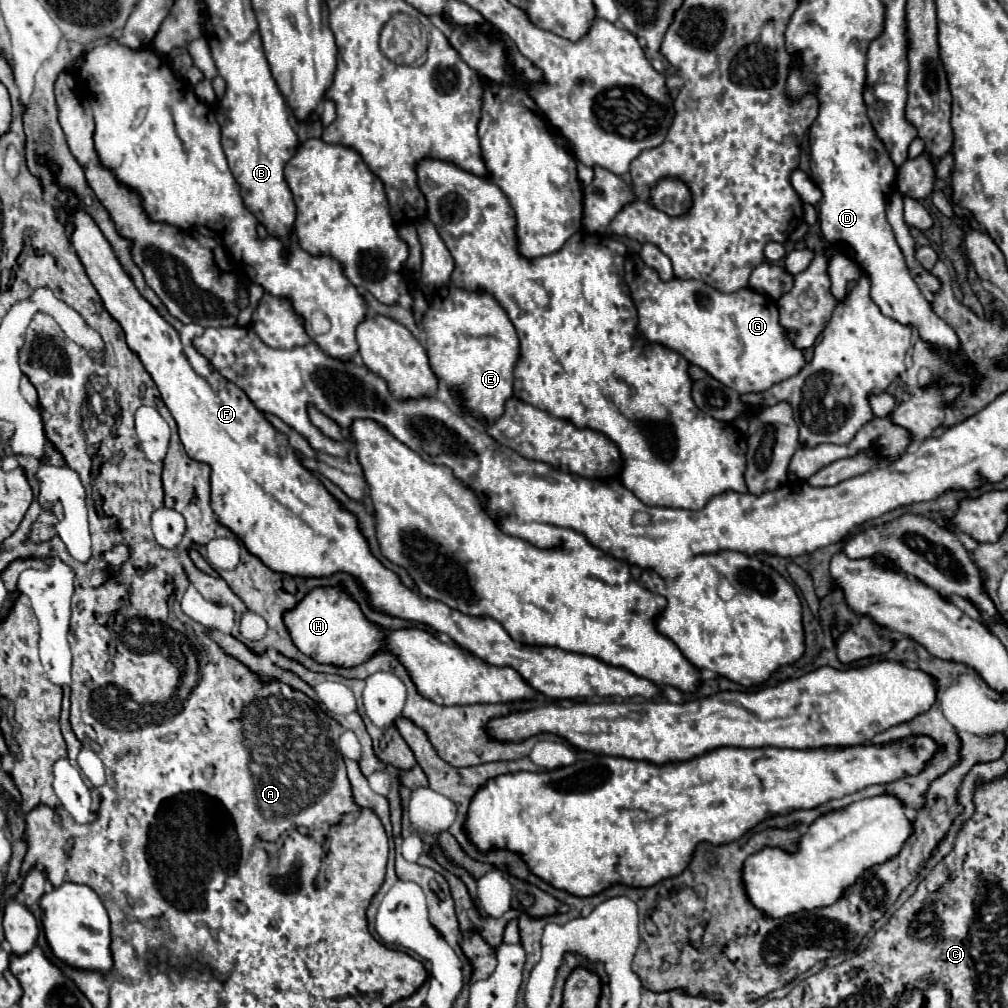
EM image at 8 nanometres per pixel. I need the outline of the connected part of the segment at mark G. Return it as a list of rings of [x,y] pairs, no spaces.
[[[628,255],[626,259],[626,283],[638,309],[642,337],[684,355],[738,393],[762,393],[806,365],[802,351],[794,347],[794,333],[780,325],[776,303],[762,293],[752,289],[720,293],[692,279],[664,283],[638,255]]]

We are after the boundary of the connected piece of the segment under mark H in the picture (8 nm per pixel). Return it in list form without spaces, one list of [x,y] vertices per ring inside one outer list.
[[[342,585],[336,587],[316,587],[306,593],[292,609],[284,611],[286,629],[294,645],[314,659],[316,663],[356,667],[368,661],[374,653],[392,653],[408,671],[416,691],[438,705],[470,705],[470,703],[510,703],[510,701],[530,701],[538,691],[520,677],[512,667],[494,667],[480,657],[444,643],[432,633],[420,627],[406,627],[388,631],[372,621],[368,621],[360,605],[348,595]]]

